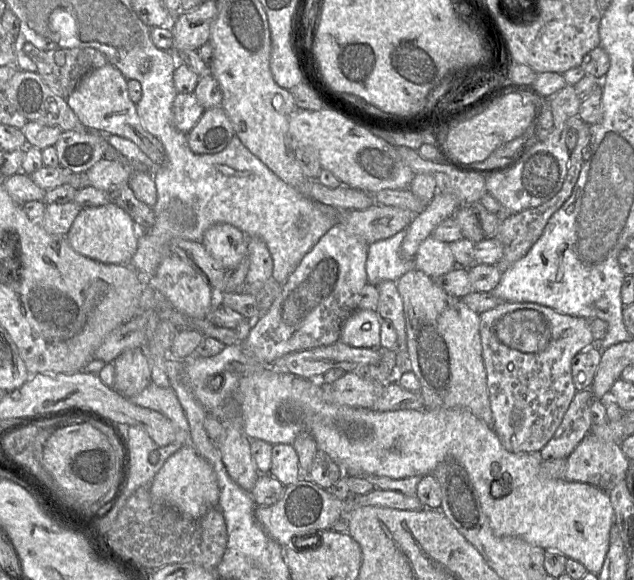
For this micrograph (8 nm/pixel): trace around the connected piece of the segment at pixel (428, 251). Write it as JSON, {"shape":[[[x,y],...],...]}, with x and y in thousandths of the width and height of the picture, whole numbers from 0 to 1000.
{"shape":[[[672,410],[653,441],[655,464],[680,479],[703,472],[721,460],[719,448],[707,419]]]}

